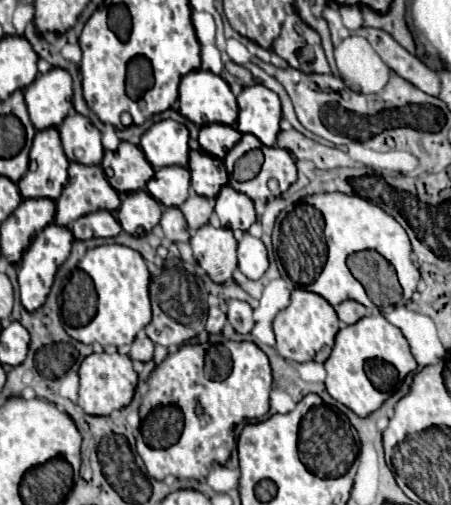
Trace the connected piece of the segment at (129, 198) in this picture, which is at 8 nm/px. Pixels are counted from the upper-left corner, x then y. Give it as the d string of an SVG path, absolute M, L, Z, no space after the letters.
M146 190L128 192L116 210L116 218L126 232L132 236L142 236L150 232L160 222L162 206L146 194Z

